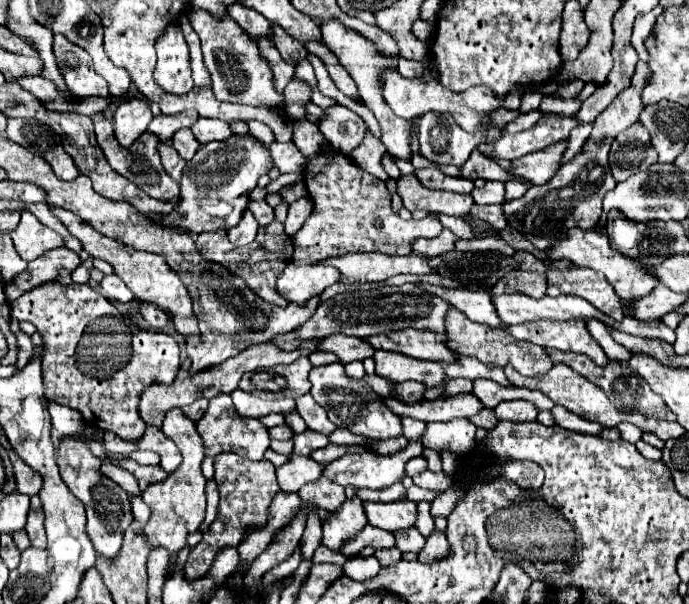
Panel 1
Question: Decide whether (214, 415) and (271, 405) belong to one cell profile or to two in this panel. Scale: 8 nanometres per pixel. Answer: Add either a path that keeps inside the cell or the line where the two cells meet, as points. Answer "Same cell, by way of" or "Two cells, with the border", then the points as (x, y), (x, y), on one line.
Two cells, with the border (231, 395), (233, 404), (235, 405), (235, 410), (241, 416), (259, 419)

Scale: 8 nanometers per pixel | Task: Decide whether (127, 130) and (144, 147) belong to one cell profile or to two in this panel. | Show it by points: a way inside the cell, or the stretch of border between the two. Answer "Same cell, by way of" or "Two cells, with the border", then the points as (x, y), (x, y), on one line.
Two cells, with the border (112, 121), (115, 138), (124, 147), (134, 144), (139, 139), (139, 136), (142, 136), (147, 131)

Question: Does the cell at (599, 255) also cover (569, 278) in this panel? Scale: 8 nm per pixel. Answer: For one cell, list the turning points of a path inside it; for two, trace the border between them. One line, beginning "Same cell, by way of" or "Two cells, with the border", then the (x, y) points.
Two cells, with the border (571, 264), (589, 267), (591, 270), (603, 273), (607, 282), (615, 289), (616, 295), (622, 301)

